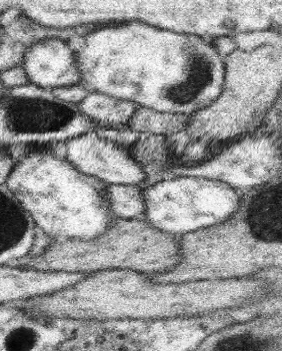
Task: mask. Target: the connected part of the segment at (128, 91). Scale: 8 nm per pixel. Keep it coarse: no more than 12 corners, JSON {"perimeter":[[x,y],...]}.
{"perimeter":[[103,25],[81,86],[164,113],[208,107],[225,62],[200,36]]}

